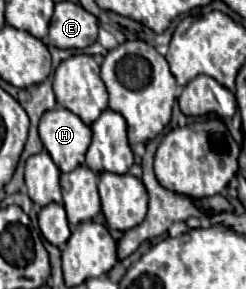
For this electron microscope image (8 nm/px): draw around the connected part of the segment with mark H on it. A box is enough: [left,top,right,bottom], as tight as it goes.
[39,107,91,173]

